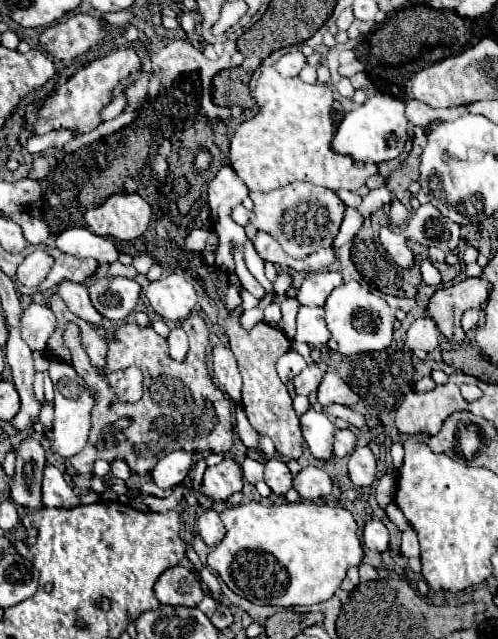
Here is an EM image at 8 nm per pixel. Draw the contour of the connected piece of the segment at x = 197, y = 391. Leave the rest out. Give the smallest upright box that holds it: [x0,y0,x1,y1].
[63,315,233,475]

